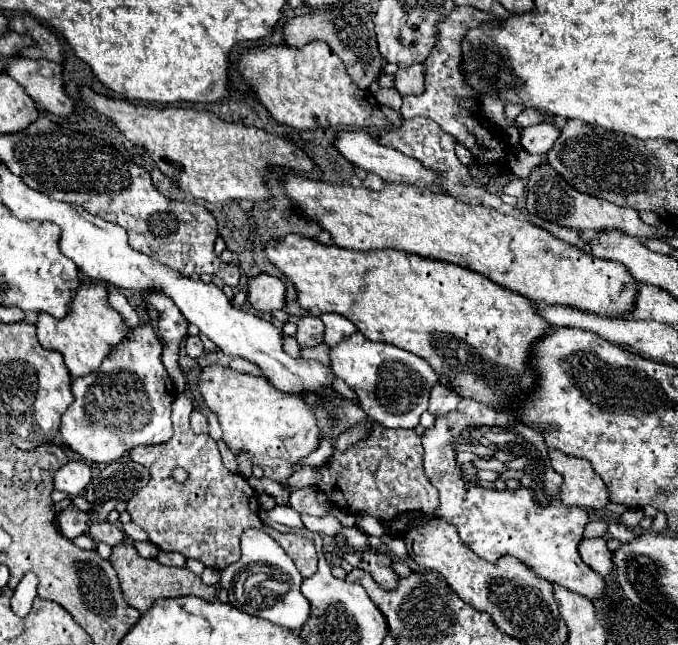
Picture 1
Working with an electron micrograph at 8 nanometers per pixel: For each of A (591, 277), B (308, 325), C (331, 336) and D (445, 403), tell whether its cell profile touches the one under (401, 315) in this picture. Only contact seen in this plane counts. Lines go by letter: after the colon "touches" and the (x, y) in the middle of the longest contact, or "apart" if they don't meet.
A: touches (444, 262)
B: touches (313, 314)
C: touches (344, 316)
D: touches (452, 387)

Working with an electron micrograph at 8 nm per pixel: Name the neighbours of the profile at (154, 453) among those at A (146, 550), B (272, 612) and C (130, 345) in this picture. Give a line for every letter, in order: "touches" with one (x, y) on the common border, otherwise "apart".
A: touches (153, 544)
B: touches (274, 540)
C: touches (161, 442)

